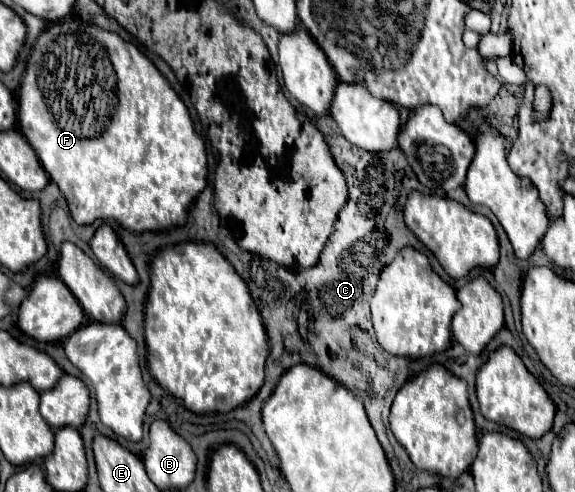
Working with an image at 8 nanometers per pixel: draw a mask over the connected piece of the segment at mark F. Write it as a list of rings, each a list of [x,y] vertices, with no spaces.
[[[66,17],[58,23],[54,23],[54,35],[48,29],[44,29],[40,33],[40,37],[36,39],[36,45],[30,53],[26,71],[22,75],[20,97],[18,97],[18,121],[20,121],[22,135],[26,137],[26,141],[36,151],[36,155],[38,155],[42,167],[46,169],[50,181],[54,181],[60,187],[60,191],[64,193],[64,197],[70,205],[72,219],[78,225],[88,225],[88,223],[94,223],[96,219],[114,219],[122,227],[126,227],[130,231],[136,231],[136,233],[166,229],[170,225],[184,225],[188,207],[192,205],[192,201],[198,197],[198,193],[206,185],[206,173],[208,173],[206,147],[204,147],[202,139],[194,133],[194,125],[192,125],[192,119],[188,115],[188,109],[180,101],[180,97],[174,93],[170,83],[160,75],[160,71],[154,67],[154,63],[144,53],[140,53],[132,43],[124,41],[116,33],[104,31],[96,25],[82,23],[80,19],[74,21],[74,17]]]

